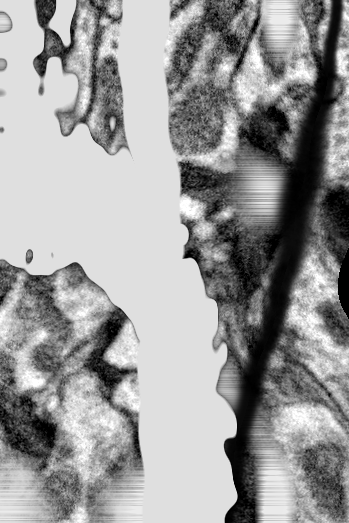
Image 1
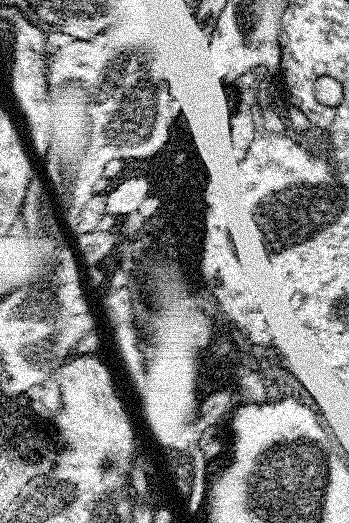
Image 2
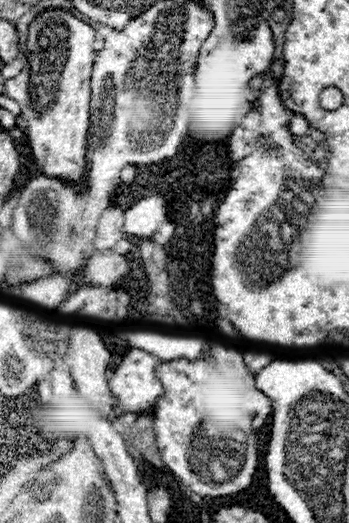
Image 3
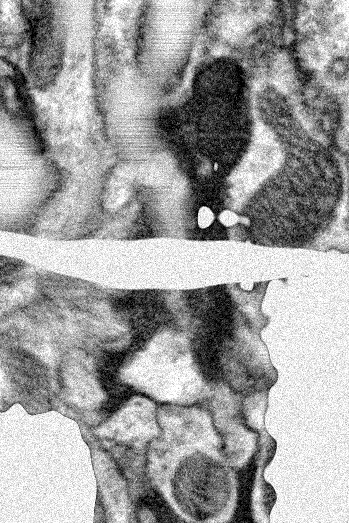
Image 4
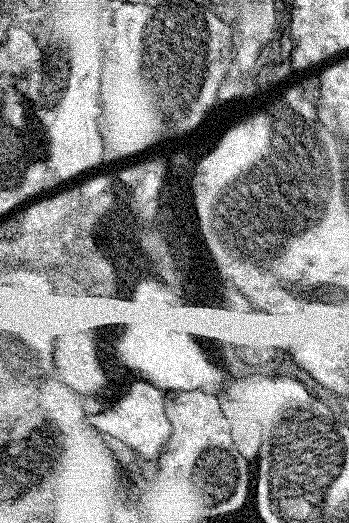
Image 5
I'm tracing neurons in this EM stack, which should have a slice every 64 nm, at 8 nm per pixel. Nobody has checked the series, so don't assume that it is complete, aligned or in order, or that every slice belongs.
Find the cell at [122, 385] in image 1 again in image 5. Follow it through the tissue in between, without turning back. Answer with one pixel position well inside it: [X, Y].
[142, 423]

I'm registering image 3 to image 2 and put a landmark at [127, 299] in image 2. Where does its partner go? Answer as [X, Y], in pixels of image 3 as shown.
[167, 312]

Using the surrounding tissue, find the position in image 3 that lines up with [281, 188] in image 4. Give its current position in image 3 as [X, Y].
[273, 221]

